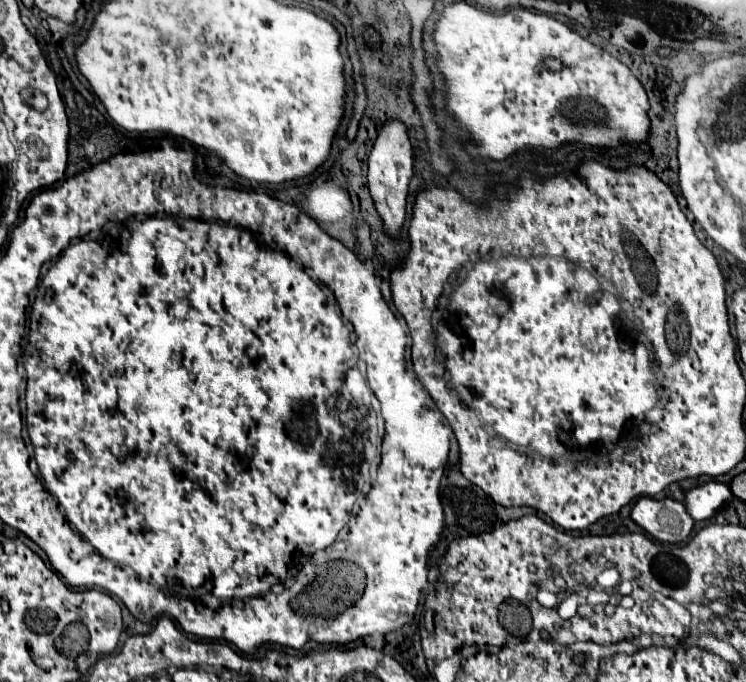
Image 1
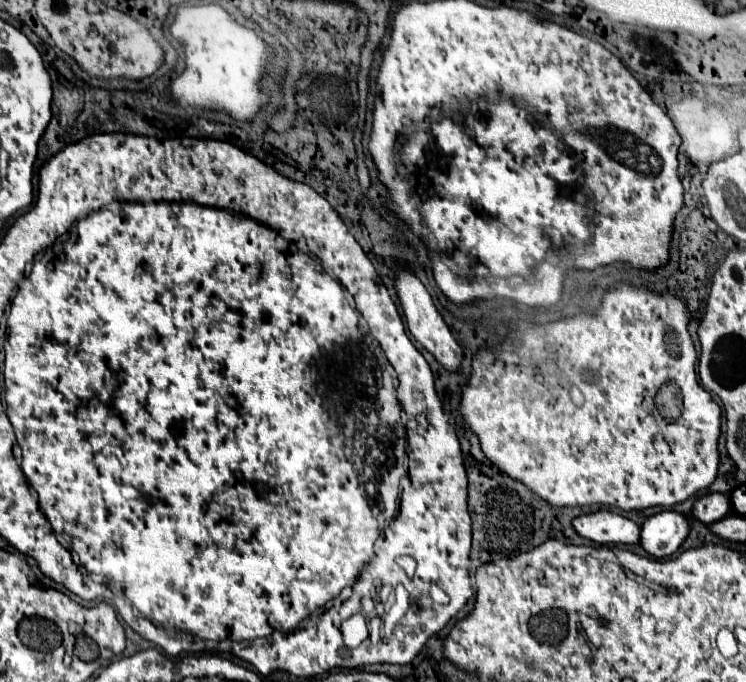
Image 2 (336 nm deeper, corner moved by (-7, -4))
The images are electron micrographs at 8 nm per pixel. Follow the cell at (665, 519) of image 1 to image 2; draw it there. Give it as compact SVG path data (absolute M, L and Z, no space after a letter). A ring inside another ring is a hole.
M608 509L584 513L572 519L572 527L580 537L600 545L632 545L640 541L640 527L634 521Z

